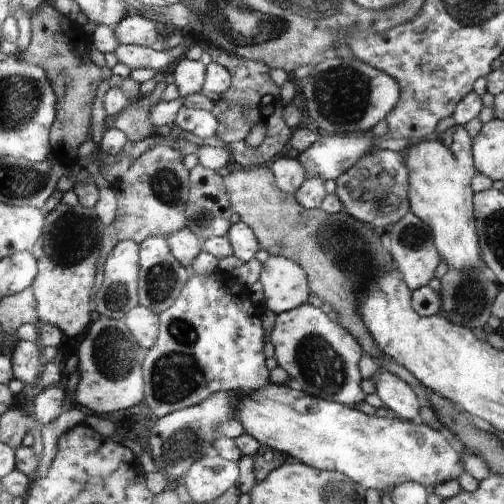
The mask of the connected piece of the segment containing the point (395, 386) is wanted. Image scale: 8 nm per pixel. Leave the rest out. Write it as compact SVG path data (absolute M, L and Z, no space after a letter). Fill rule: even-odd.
M383 370L370 378L376 386L376 394L383 406L392 410L400 419L414 420L420 414L420 402L414 390L405 381L388 371Z

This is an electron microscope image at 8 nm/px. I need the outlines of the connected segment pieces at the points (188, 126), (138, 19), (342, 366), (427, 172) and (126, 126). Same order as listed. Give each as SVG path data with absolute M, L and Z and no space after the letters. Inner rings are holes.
M184 105L184 108L178 112L176 123L182 129L188 130L200 138L220 138L220 120L213 111Z
M129 14L115 29L118 40L125 45L151 47L160 38L158 24L142 14Z
M306 303L287 313L277 314L270 339L274 345L277 364L288 372L292 384L302 393L348 407L356 407L360 402L365 402L366 394L361 389L362 376L359 372L359 360L362 358L363 349L350 331L330 320L320 308Z
M456 125L451 145L452 148L444 146L439 137L424 142L412 142L404 151L404 166L408 170L408 202L410 212L431 226L434 231L435 246L440 255L443 255L444 264L449 270L468 270L468 268L478 268L478 264L483 262L483 257L478 246L474 218L474 194L476 192L471 186L472 177L477 173L472 160L473 139L470 138L464 126Z
M159 75L158 79L154 91L127 105L115 120L115 126L123 130L134 143L146 140L155 134L152 110L164 101L164 92L169 87L163 76Z

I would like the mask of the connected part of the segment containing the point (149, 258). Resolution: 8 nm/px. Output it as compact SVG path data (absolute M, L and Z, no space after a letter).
M152 236L147 238L141 246L143 249L141 250L142 265L139 299L142 304L146 304L156 314L161 315L166 310L170 310L180 300L184 286L188 286L188 280L192 278L193 269L184 266L176 258L171 243L168 242L166 236Z

